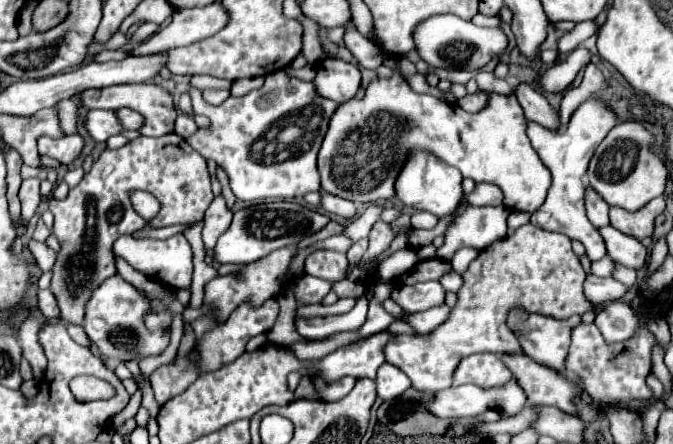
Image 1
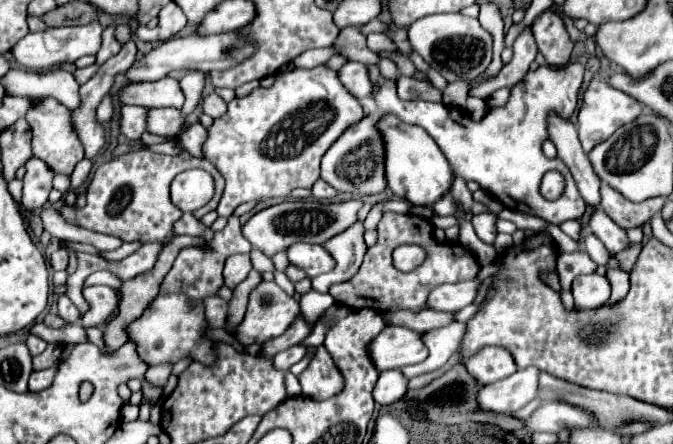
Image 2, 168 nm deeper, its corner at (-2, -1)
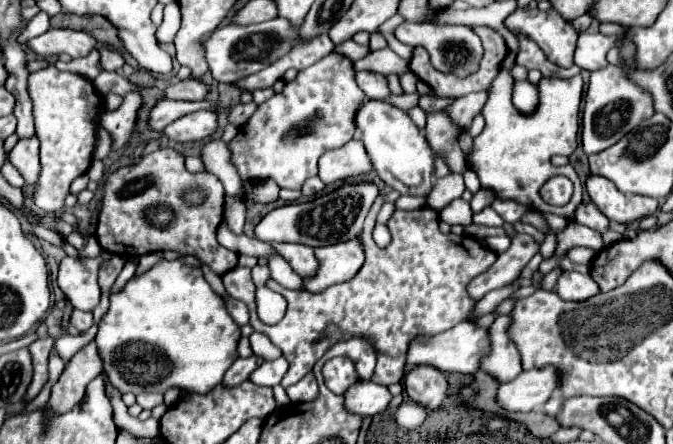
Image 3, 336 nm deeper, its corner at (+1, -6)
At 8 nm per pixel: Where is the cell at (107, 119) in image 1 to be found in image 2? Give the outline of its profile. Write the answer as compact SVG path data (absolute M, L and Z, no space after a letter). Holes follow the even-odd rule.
M126 105L120 109L120 133L128 139L140 139L146 131L146 107Z

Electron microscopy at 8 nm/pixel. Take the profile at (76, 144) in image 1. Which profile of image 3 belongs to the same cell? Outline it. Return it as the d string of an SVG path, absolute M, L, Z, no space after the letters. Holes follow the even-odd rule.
M53 64L29 74L29 94L33 100L35 132L41 142L41 172L35 184L33 200L45 214L59 216L65 208L65 196L71 182L91 166L95 150L99 116L105 112L105 98L91 80L73 72L59 72Z

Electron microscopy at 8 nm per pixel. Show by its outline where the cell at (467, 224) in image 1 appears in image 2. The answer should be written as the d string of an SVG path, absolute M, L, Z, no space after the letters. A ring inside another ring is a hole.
M480 213L480 215L474 215L472 217L472 225L474 225L474 231L476 235L484 241L484 243L494 243L498 231L496 231L496 215L492 213Z

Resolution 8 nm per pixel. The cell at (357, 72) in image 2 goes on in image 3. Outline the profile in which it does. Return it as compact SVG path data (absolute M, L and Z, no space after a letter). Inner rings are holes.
M357 72L357 84L365 92L365 96L369 96L371 100L389 98L389 94L391 94L391 90L387 86L387 78L383 74Z

